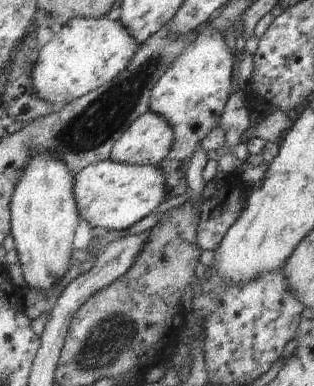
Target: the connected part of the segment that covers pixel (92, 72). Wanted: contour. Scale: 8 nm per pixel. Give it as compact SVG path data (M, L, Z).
M107 17L71 18L60 32L34 52L35 58L30 70L32 88L38 98L46 102L60 106L70 104L73 99L100 88L122 72L129 65L138 46L120 21Z

